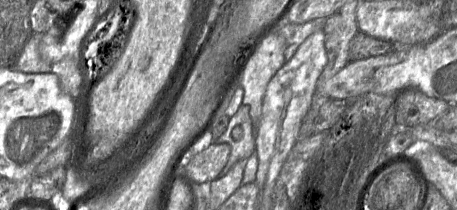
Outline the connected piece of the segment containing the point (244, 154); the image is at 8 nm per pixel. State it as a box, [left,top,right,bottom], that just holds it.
[214,104,255,176]

